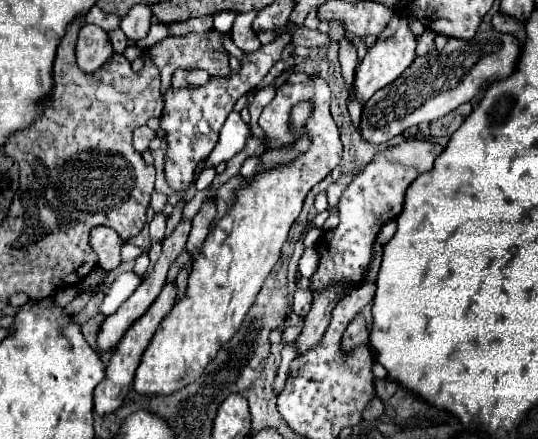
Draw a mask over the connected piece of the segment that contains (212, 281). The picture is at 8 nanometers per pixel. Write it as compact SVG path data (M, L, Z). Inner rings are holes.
M312 75L308 83L282 85L276 91L276 97L264 107L258 125L264 131L266 151L292 147L302 135L310 137L310 147L286 165L256 169L252 177L242 179L230 209L214 223L192 263L186 295L166 313L142 355L132 383L138 393L168 395L200 377L222 343L238 331L238 323L246 317L250 303L254 303L254 295L260 291L270 269L278 263L282 245L302 211L306 193L342 159L338 125L330 115L330 87L326 79L318 75ZM302 101L310 101L314 109L302 133L296 135L290 131L290 111Z

